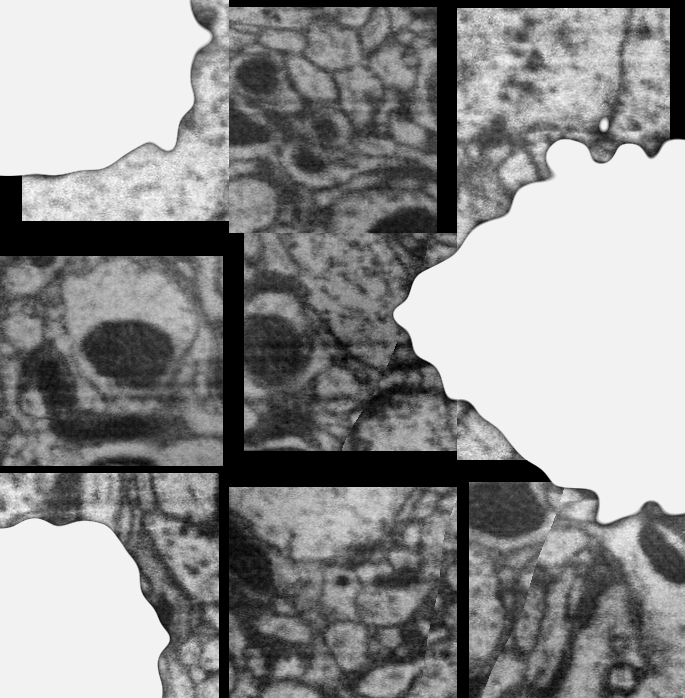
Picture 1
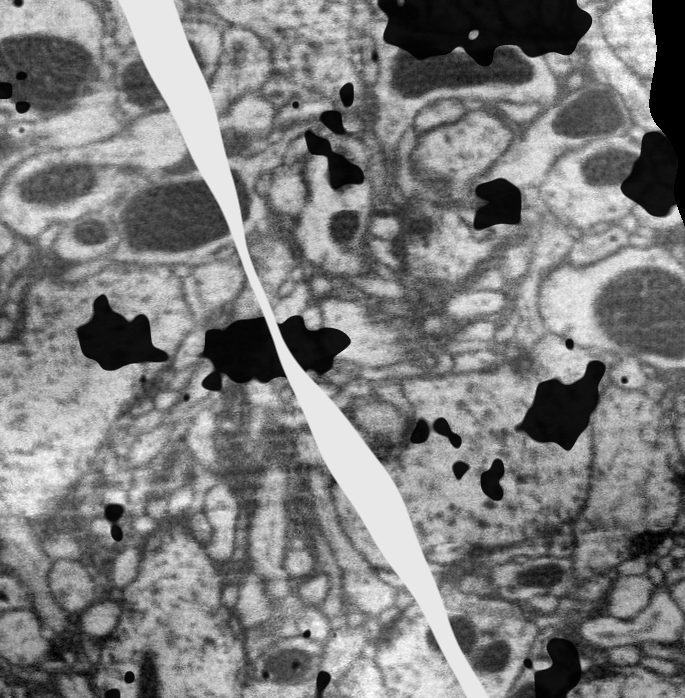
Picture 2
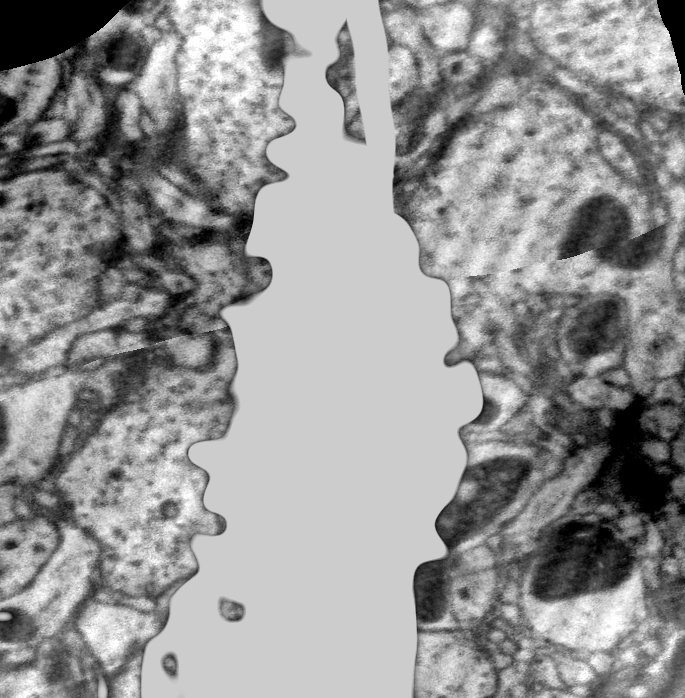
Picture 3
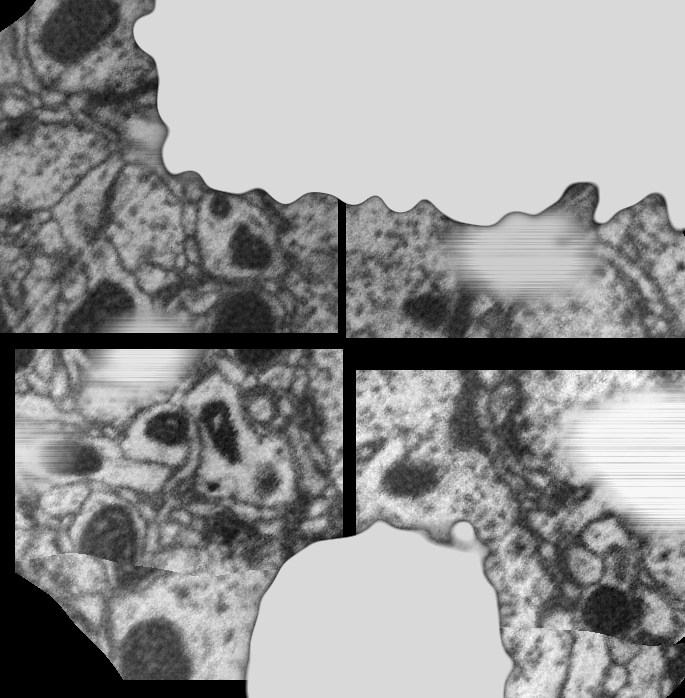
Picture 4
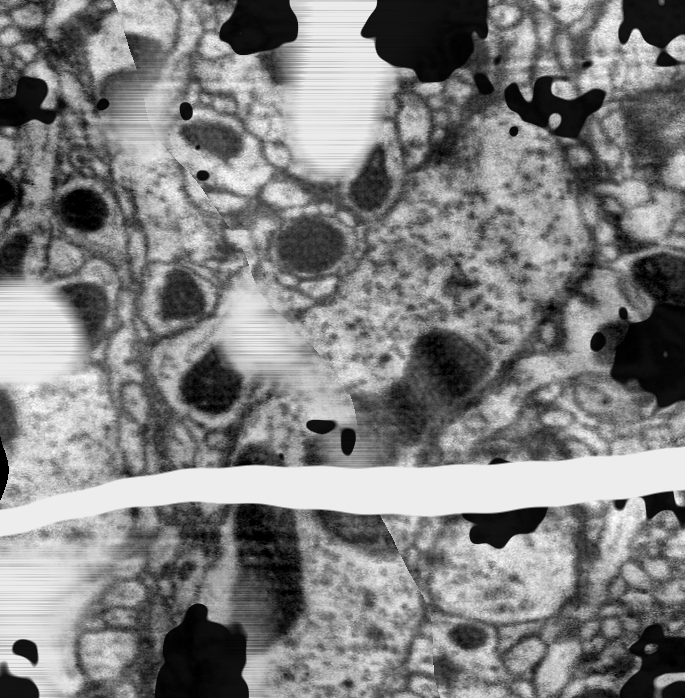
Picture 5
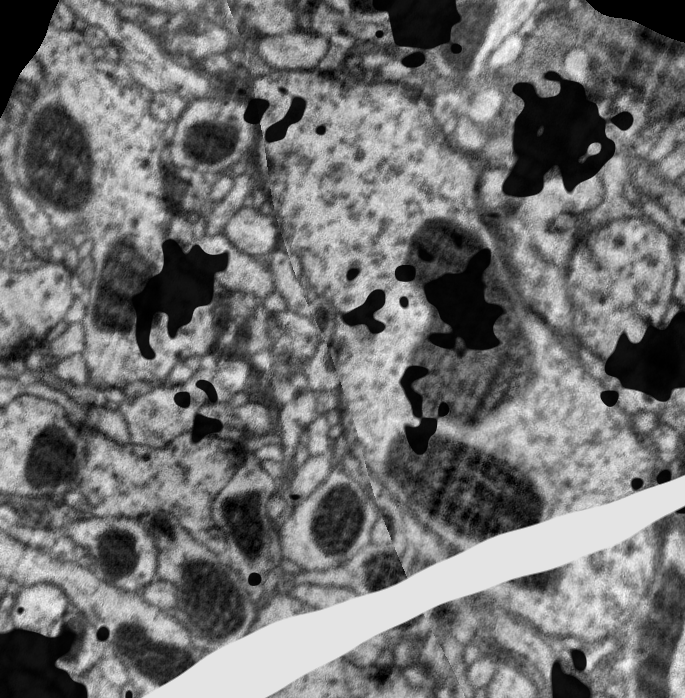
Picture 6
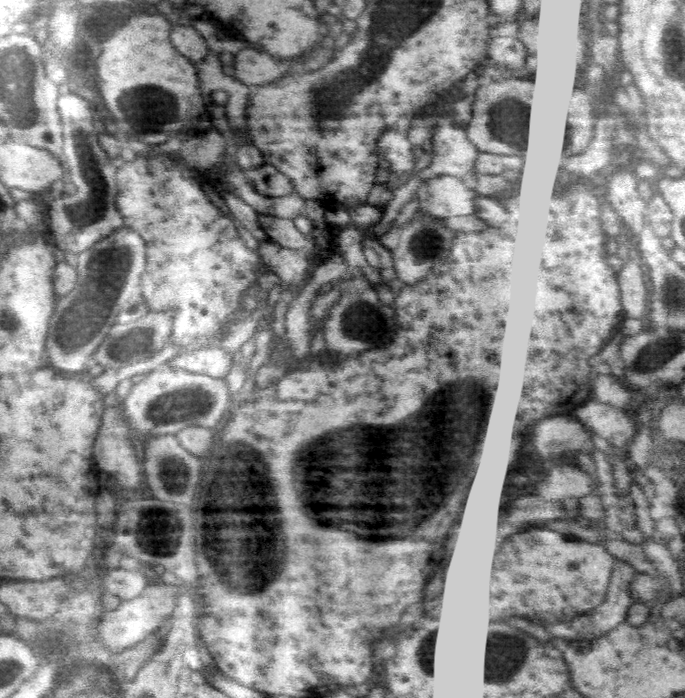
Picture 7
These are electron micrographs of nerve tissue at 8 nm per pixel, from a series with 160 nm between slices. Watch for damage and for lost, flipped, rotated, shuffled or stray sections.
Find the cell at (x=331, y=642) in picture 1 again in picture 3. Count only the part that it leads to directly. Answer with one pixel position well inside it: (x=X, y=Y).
(x=398, y=68)

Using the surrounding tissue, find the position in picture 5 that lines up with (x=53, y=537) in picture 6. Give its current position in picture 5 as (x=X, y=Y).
(x=76, y=135)

